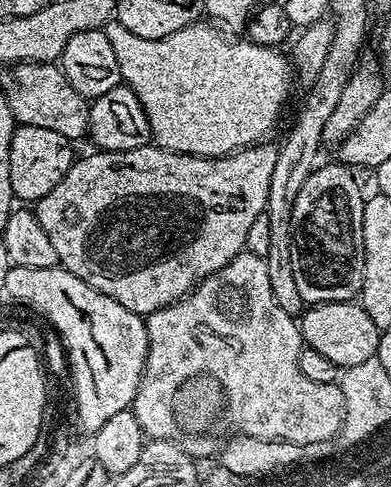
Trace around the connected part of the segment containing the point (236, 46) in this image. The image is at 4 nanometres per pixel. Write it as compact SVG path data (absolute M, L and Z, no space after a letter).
M116 19L106 21L103 28L107 39L111 39L111 48L115 51L115 59L119 63L122 82L128 85L129 89L135 91L135 95L147 115L152 144L159 146L160 149L196 157L225 157L228 153L238 153L240 149L248 149L251 145L264 142L268 138L265 136L276 127L277 120L281 117L281 108L284 107L285 100L289 97L289 77L291 81L291 61L286 54L285 57L281 54L280 48L271 45L256 45L254 41L248 39L228 41L220 33L222 30L216 24L205 19L183 27L183 31L175 31L175 35L167 35L163 39L143 39L143 35L131 35L131 31L127 31L127 27L123 27L123 23Z

